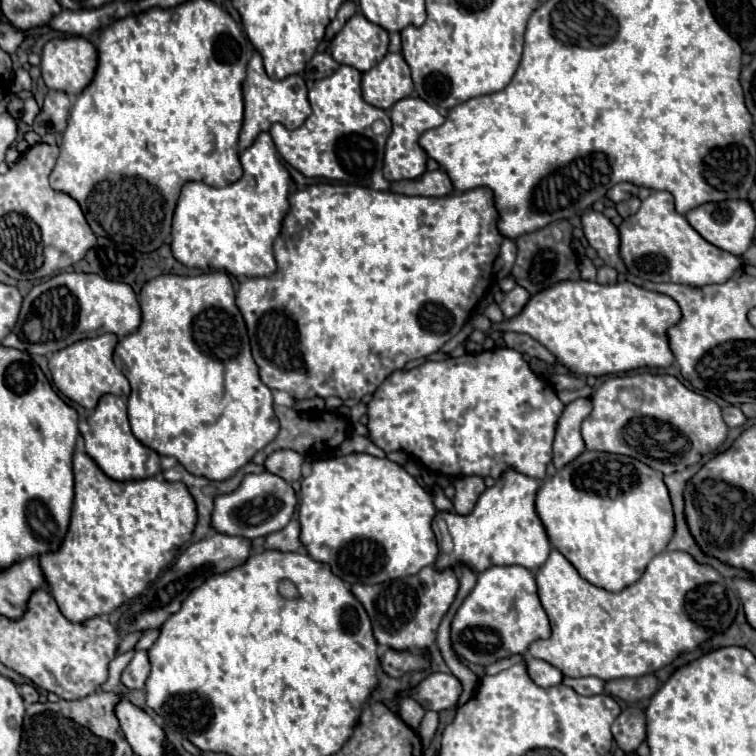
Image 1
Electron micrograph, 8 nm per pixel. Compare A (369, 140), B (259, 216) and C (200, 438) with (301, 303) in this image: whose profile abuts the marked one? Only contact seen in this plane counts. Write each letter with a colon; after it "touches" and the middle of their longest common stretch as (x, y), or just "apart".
A: touches (345, 183)
B: touches (273, 243)
C: touches (250, 344)

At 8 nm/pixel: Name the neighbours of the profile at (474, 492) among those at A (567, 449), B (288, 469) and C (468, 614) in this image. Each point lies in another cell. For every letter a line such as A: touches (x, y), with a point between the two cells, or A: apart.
A: apart
B: apart
C: apart

